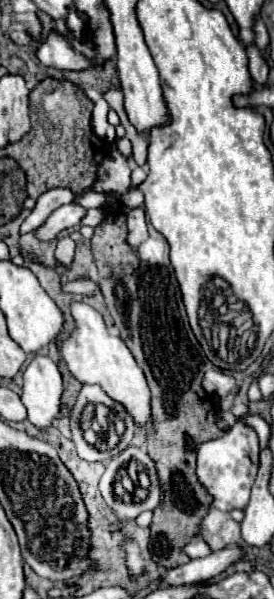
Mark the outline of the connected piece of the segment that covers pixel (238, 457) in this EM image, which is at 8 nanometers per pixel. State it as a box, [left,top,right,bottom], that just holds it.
[196,419,258,511]

